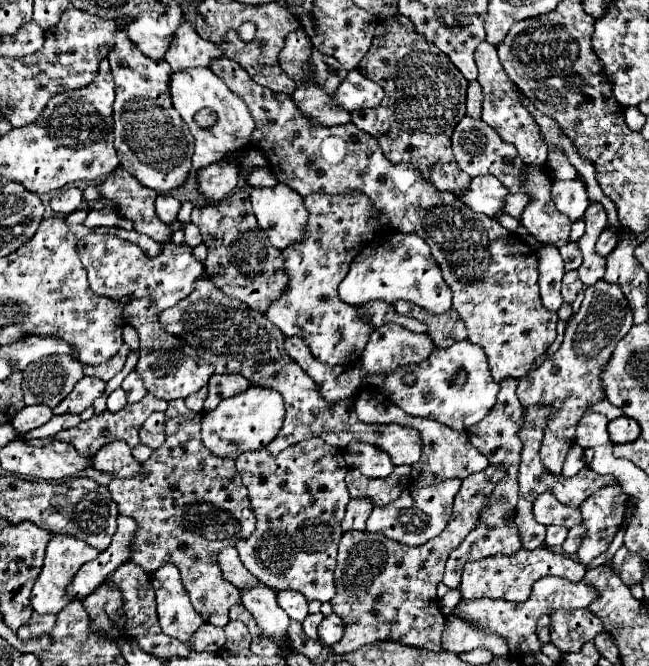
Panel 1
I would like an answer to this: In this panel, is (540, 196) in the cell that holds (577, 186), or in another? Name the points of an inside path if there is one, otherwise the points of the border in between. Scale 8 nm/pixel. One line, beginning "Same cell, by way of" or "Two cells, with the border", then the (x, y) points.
Two cells, with the border (554, 179), (551, 184), (551, 192), (557, 212), (564, 213), (573, 222)

